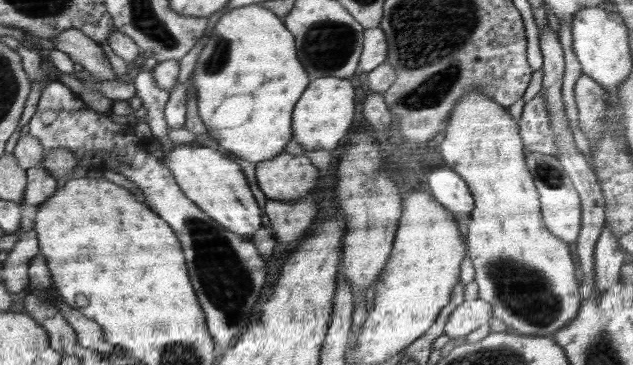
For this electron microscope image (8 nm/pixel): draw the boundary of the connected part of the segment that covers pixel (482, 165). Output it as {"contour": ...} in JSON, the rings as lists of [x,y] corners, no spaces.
{"contour":[[[471,90],[455,105],[454,116],[452,117],[452,121],[449,122],[448,129],[446,129],[446,136],[440,144],[440,151],[442,151],[442,157],[444,157],[446,165],[456,170],[456,173],[459,173],[460,177],[463,177],[464,181],[467,181],[470,191],[474,195],[475,209],[467,217],[468,235],[466,237],[468,237],[468,257],[470,257],[470,261],[472,261],[472,265],[474,266],[474,279],[478,284],[478,297],[484,299],[486,302],[491,302],[491,305],[494,307],[492,320],[498,319],[498,321],[503,321],[507,327],[514,329],[515,333],[526,336],[552,338],[552,335],[566,327],[576,317],[578,309],[582,305],[582,295],[578,291],[580,289],[580,283],[576,279],[576,265],[572,261],[572,255],[568,251],[568,245],[564,243],[563,238],[556,237],[556,234],[547,228],[535,179],[527,167],[526,146],[522,143],[522,137],[519,135],[518,124],[513,121],[509,114],[509,109],[506,106],[492,102],[487,95],[482,94],[479,90]]]}

